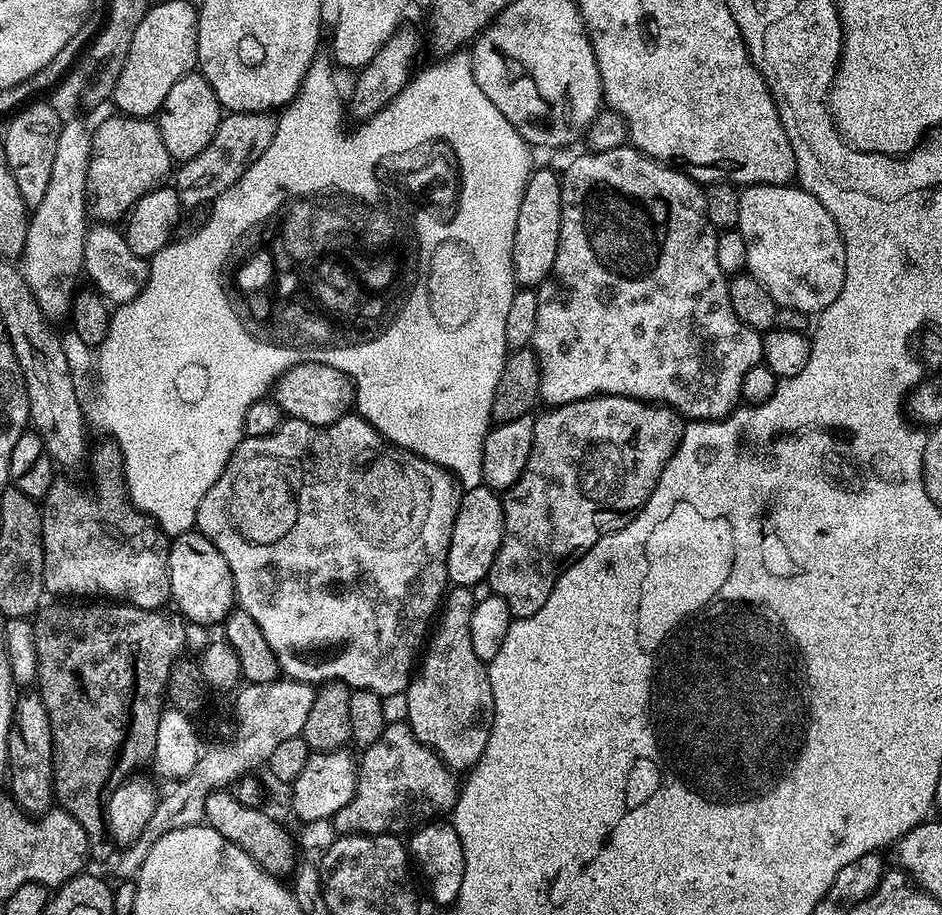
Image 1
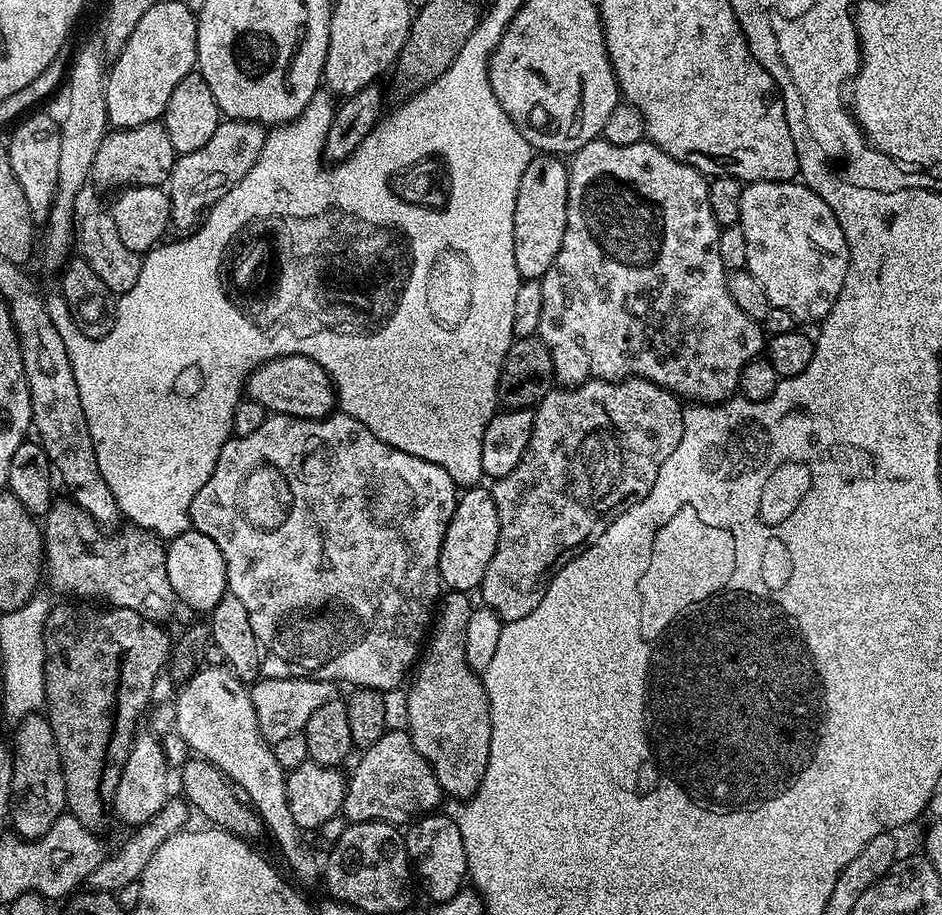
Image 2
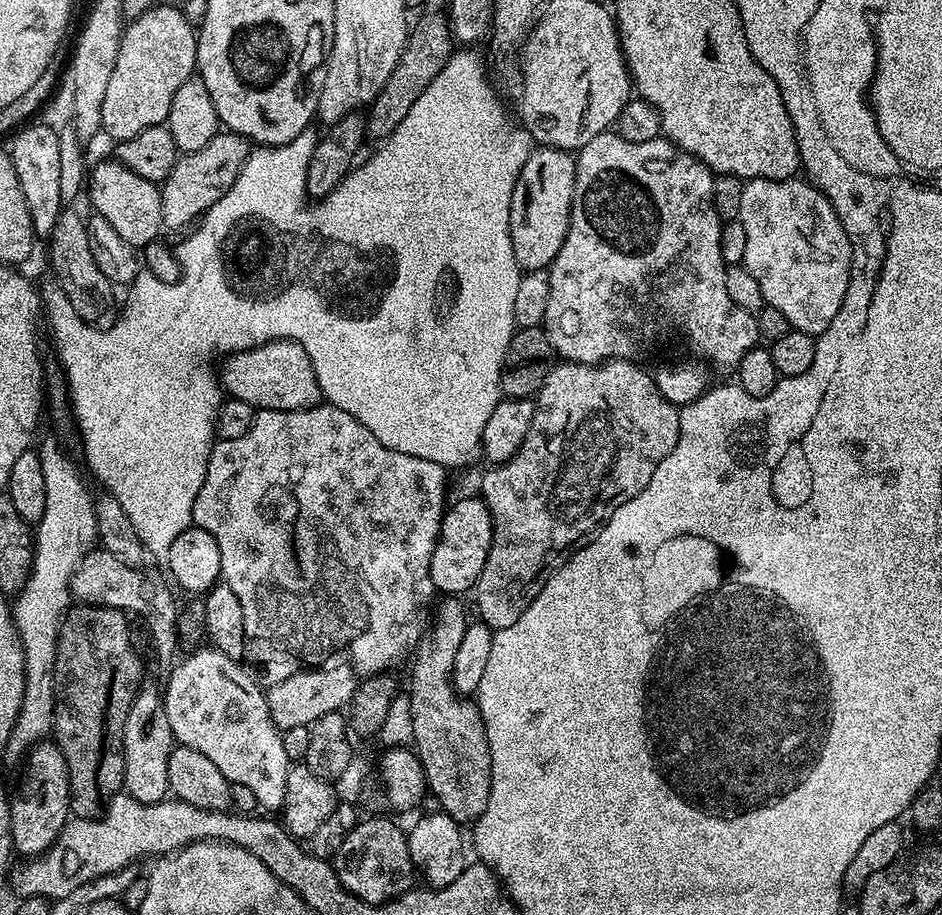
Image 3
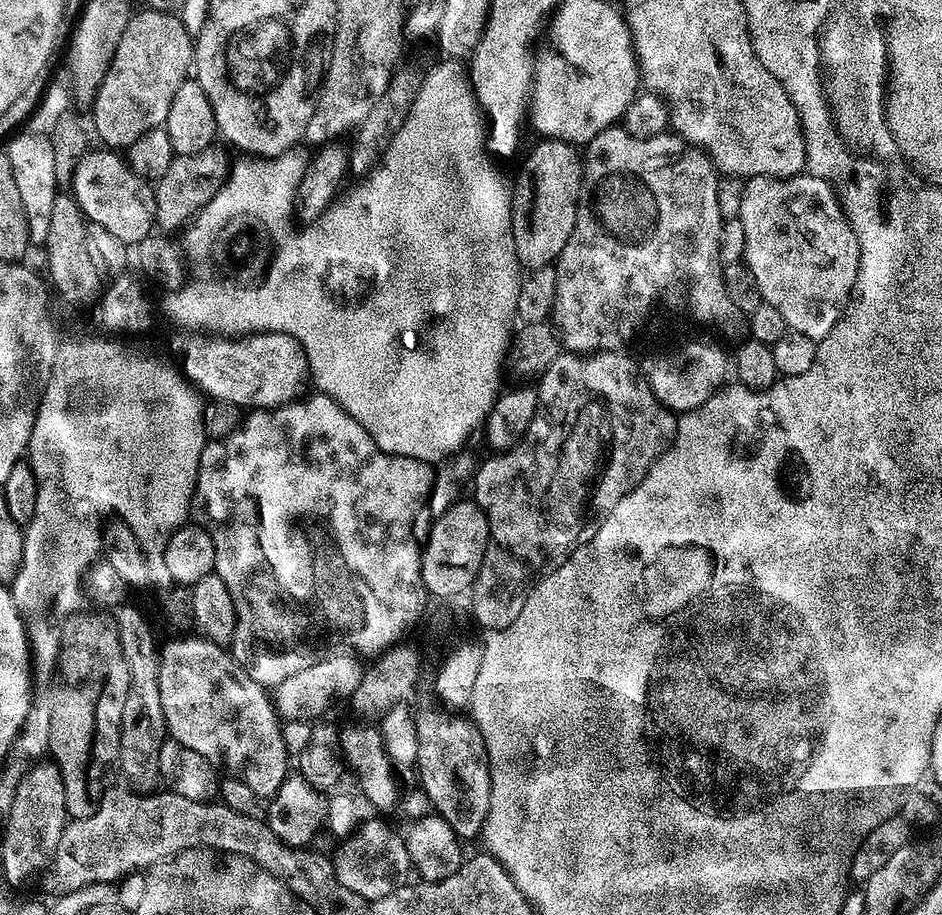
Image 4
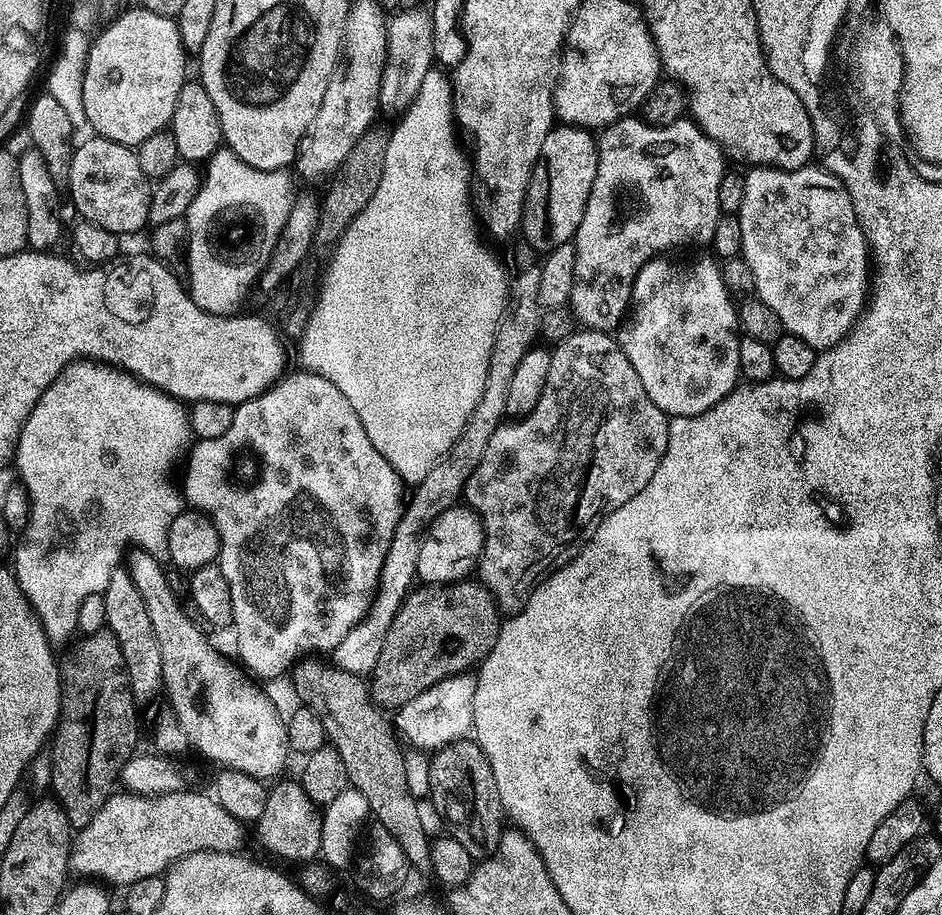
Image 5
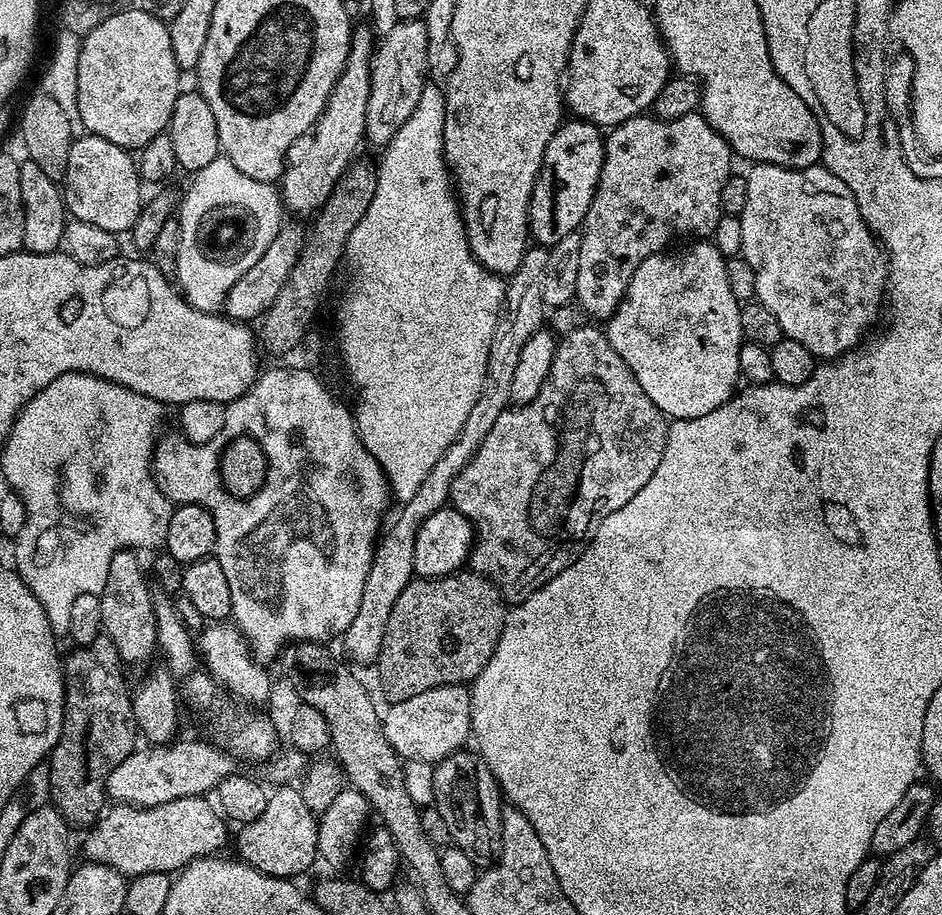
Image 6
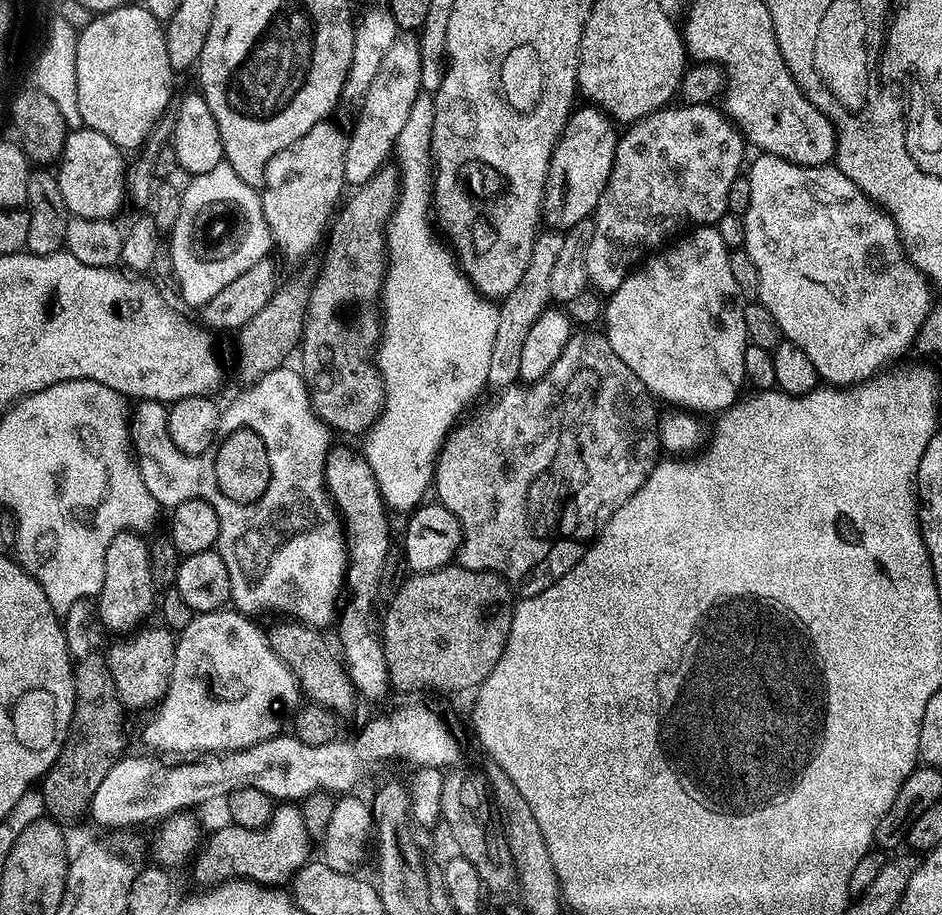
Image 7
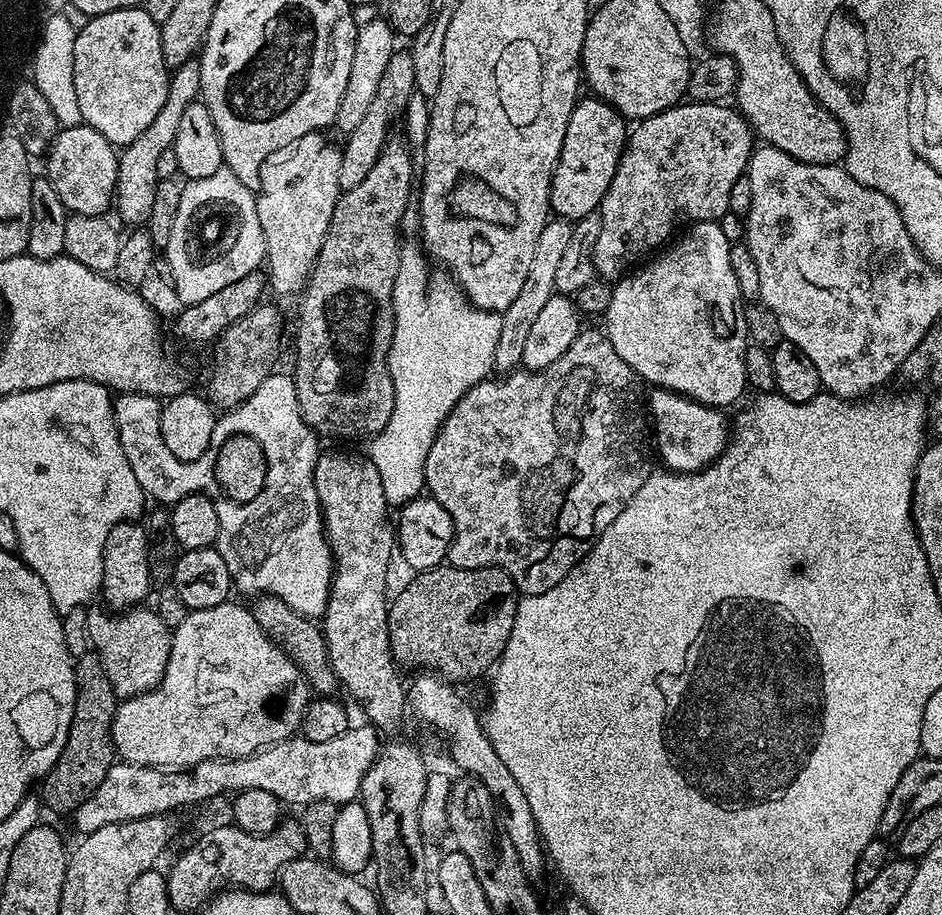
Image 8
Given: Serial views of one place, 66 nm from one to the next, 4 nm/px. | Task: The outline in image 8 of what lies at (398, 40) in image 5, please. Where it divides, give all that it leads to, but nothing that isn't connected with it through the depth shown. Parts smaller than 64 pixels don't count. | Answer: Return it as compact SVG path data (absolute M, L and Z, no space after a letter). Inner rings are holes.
M393 53L383 72L375 96L366 111L362 122L345 137L342 146L342 167L339 184L343 191L353 189L364 182L367 174L373 169L374 162L384 151L392 124L405 113L405 107L412 93L415 92L414 62L409 53Z

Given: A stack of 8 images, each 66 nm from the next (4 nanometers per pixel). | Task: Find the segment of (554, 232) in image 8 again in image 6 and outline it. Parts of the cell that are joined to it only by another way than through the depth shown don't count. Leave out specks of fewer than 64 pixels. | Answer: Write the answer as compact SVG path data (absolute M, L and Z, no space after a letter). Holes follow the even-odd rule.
M530 246L524 252L522 262L516 272L512 273L505 285L503 306L499 310L498 322L495 323L494 335L490 342L486 375L483 379L482 393L474 402L469 417L456 436L454 443L442 454L442 458L431 467L429 474L418 486L413 498L401 505L401 512L392 526L390 536L383 535L377 543L372 556L370 574L362 592L362 602L354 622L342 634L344 648L352 660L360 664L375 665L382 650L382 638L386 634L386 622L390 622L390 610L398 602L398 594L414 578L414 542L422 522L440 508L445 507L451 499L454 478L458 476L473 460L486 436L494 428L495 422L504 411L509 409L511 400L510 385L518 366L519 355L529 338L539 331L546 318L544 299L542 298L542 271L546 268L547 249L542 246Z

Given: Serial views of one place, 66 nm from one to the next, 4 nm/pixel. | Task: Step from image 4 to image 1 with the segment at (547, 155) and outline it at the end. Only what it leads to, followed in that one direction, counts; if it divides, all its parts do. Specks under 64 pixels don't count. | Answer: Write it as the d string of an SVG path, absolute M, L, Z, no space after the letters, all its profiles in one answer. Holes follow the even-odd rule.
M537 167L526 182L522 206L518 206L518 226L514 226L512 265L516 283L520 286L539 286L552 272L558 254L558 234L562 226L561 177L548 168Z

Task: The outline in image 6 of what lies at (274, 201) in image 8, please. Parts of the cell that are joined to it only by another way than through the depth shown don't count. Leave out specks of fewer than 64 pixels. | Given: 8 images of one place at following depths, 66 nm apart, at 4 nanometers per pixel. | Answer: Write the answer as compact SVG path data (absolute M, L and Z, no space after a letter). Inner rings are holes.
M353 27L349 44L348 61L334 86L330 98L316 119L310 138L301 138L290 146L288 159L278 181L278 191L283 207L292 212L315 214L330 198L330 190L340 180L348 165L353 163L356 147L365 141L366 108L370 99L372 61L374 57L374 32L371 27Z

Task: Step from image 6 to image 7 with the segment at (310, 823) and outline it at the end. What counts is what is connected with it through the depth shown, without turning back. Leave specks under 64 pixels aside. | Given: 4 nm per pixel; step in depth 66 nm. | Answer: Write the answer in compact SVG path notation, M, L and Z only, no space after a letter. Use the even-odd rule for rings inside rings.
M280 802L272 809L272 816L264 827L244 829L228 822L212 837L203 841L195 857L196 880L200 886L230 880L236 877L253 880L256 884L284 886L291 881L294 873L309 863L308 845L310 839L300 808L292 802Z

